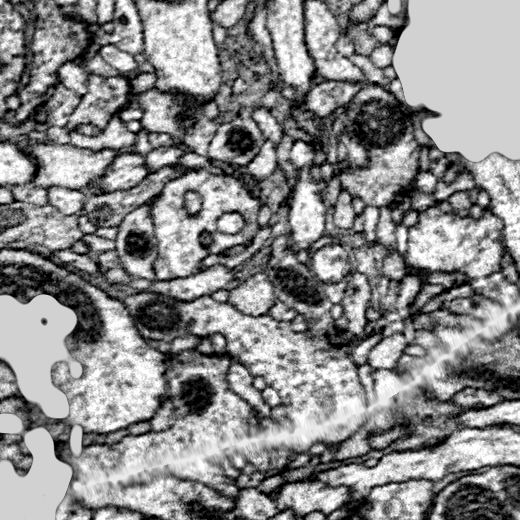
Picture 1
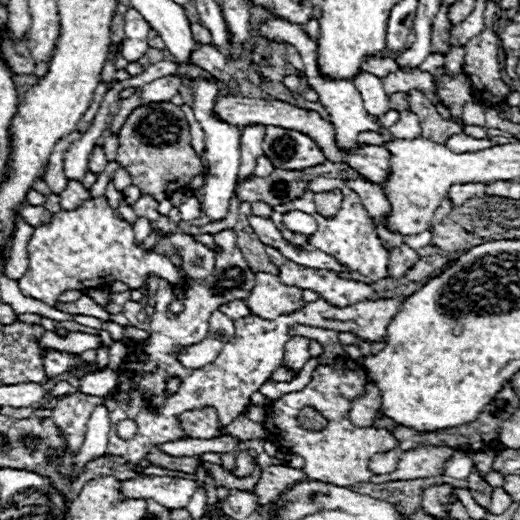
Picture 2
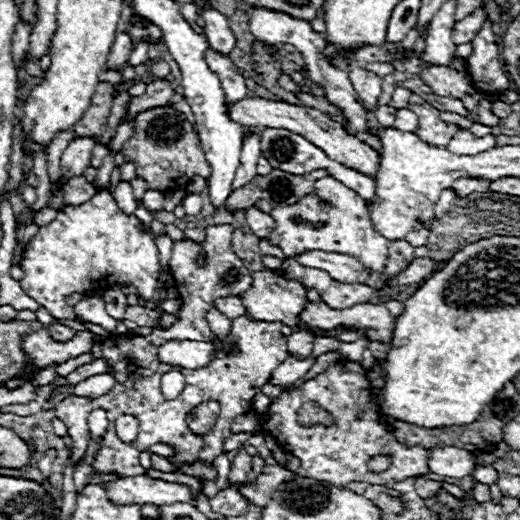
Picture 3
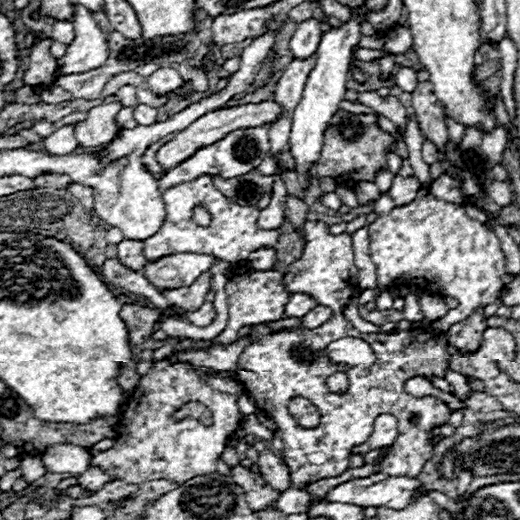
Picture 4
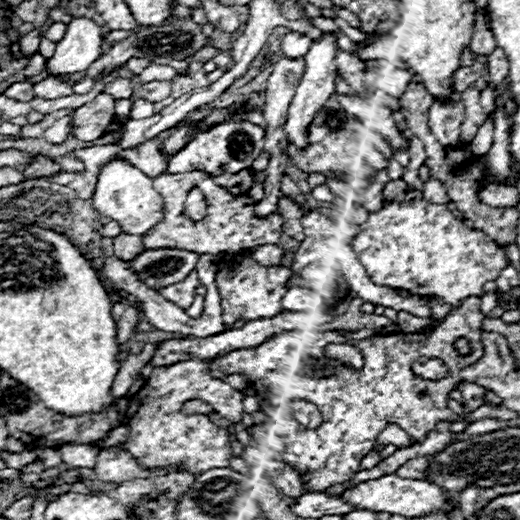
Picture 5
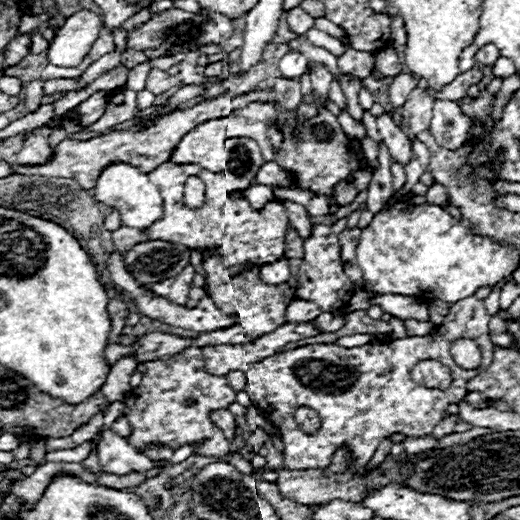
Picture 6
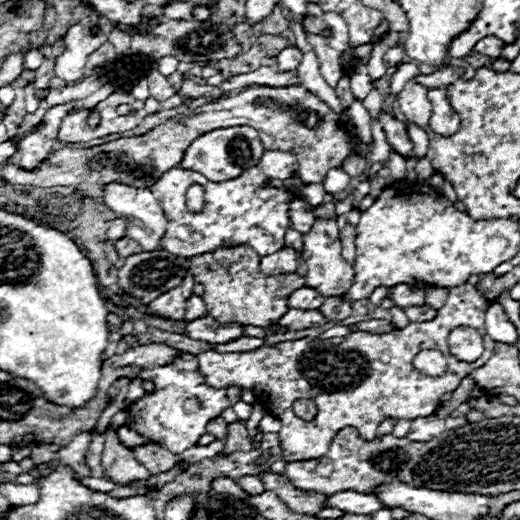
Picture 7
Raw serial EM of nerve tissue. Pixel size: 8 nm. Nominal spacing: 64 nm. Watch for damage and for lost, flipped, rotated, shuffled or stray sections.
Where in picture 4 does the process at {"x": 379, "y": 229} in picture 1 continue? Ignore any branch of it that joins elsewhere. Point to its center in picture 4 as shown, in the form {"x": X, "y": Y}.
{"x": 364, "y": 192}

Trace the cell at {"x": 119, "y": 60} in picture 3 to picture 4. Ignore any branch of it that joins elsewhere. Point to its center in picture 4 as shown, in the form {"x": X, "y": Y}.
{"x": 398, "y": 41}

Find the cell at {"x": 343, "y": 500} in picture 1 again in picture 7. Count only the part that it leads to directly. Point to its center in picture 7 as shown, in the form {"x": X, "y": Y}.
{"x": 458, "y": 510}

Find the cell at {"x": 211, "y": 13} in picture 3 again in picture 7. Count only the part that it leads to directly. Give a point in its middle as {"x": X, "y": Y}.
{"x": 287, "y": 60}

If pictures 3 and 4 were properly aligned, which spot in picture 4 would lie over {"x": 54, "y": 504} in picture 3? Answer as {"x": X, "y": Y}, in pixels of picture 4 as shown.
{"x": 457, "y": 504}

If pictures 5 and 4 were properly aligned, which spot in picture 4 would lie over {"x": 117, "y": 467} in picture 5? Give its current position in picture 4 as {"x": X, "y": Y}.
{"x": 107, "y": 472}

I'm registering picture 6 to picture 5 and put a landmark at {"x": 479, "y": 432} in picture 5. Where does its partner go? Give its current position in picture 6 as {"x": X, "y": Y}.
{"x": 482, "y": 438}

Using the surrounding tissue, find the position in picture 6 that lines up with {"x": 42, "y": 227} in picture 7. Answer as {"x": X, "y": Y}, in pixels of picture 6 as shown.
{"x": 41, "y": 216}

